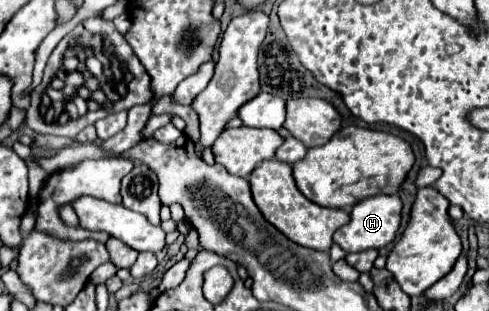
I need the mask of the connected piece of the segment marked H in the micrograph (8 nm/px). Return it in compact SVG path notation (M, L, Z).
M398 195L368 197L354 205L350 217L352 217L350 223L346 227L340 227L334 233L334 243L338 243L346 253L356 253L356 251L366 251L366 249L382 249L396 239L396 233L402 223L402 201L398 199Z

